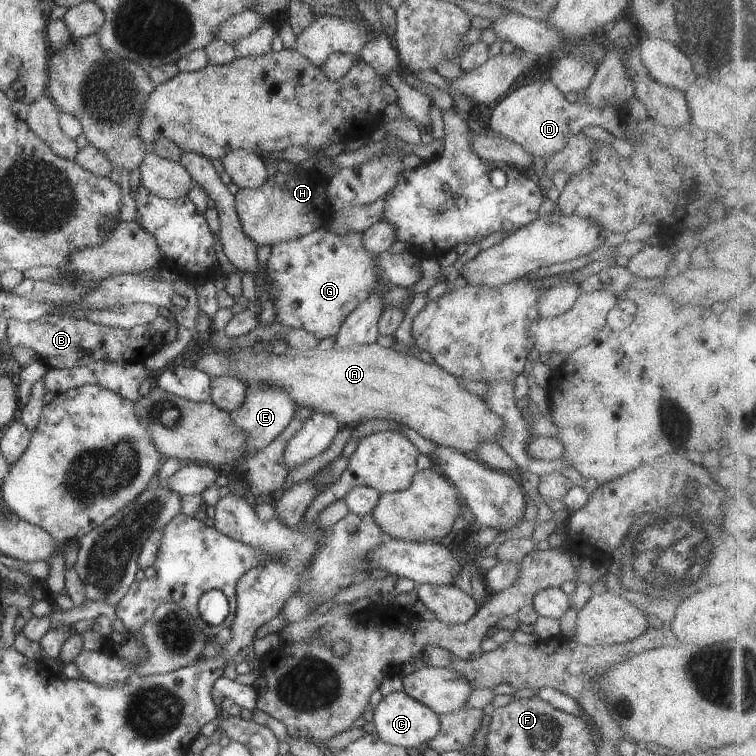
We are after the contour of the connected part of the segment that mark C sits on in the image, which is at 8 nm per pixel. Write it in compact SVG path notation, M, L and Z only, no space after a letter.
M403 691L384 696L374 710L375 733L383 742L406 748L407 751L419 747L421 744L434 744L434 739L441 730L439 715L414 698L407 696Z

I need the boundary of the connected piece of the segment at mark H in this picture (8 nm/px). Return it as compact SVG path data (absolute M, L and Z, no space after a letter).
M295 165L292 172L282 174L277 171L258 188L240 189L235 195L236 209L245 234L257 245L270 245L274 247L283 241L292 241L305 236L314 230L328 224L331 209L327 196L328 179L316 172L305 171L301 165Z

